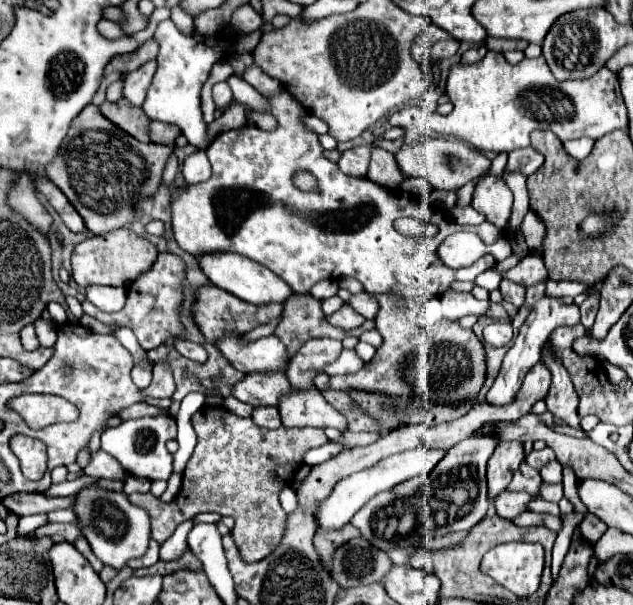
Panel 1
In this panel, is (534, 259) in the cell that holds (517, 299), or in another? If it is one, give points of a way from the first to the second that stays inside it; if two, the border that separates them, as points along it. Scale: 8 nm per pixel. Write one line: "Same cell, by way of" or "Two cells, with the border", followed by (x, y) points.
Two cells, with the border (503, 278), (509, 279), (510, 281), (514, 281), (514, 283), (519, 283), (520, 285), (524, 285), (524, 287), (527, 288)

